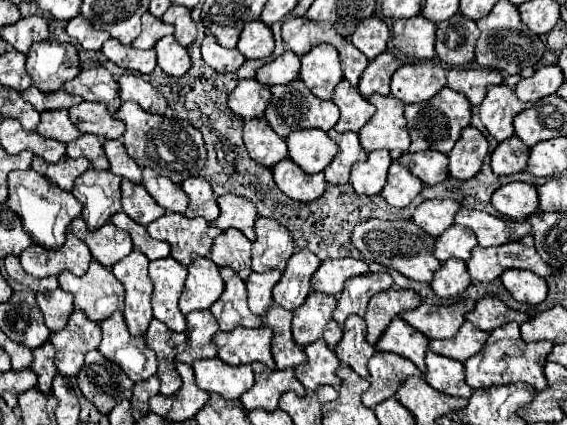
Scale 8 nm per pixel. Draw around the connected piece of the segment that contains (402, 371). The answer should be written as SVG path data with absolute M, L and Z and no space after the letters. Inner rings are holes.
M379 353L369 359L369 383L371 387L363 395L363 405L375 409L381 401L393 397L407 377L421 375L421 371L409 363L409 359L395 353Z

